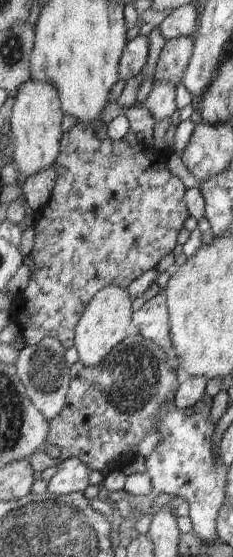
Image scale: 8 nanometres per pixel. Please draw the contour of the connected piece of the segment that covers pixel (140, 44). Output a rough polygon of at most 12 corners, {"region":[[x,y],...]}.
{"region":[[138,36],[124,47],[118,82],[139,75],[147,63],[148,37]]}

